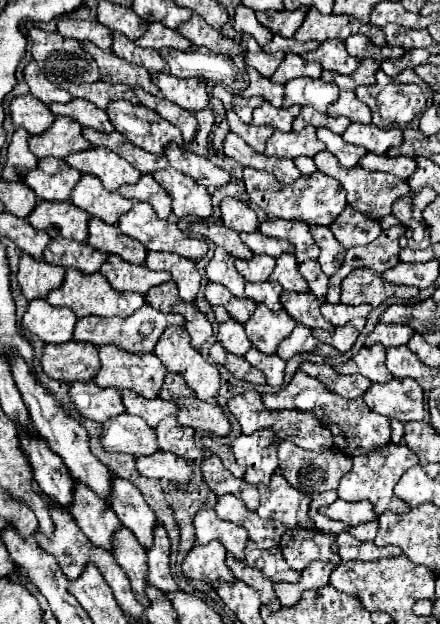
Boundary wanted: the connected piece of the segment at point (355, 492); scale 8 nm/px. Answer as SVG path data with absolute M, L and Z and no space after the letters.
M386 444L380 450L374 450L370 454L362 454L352 458L354 466L348 474L342 476L340 486L338 486L338 498L348 500L348 502L356 502L356 500L370 500L374 504L376 514L382 514L386 510L392 512L404 512L406 504L402 500L398 500L394 496L394 486L398 484L400 476L418 464L418 458L412 454L412 450L404 444Z

